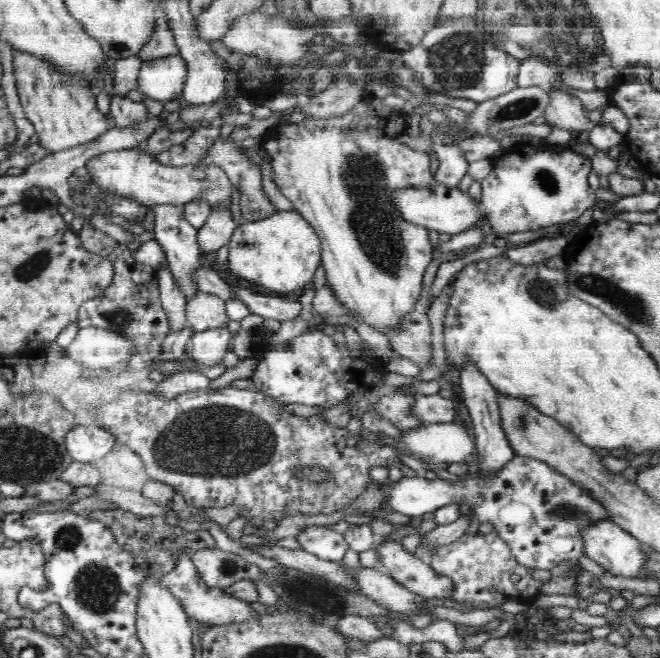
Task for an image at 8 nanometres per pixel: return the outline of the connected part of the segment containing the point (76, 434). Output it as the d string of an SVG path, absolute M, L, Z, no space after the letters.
M82 425L69 431L65 441L70 457L80 463L94 463L106 456L117 443L116 437L106 429Z

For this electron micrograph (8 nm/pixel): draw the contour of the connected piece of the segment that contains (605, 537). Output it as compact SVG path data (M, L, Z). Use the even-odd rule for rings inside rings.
M610 519L584 526L584 553L614 576L643 579L641 543Z

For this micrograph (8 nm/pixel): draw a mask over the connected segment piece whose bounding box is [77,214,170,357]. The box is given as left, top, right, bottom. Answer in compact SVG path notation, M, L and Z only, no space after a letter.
M88 214L78 232L82 244L92 254L97 254L112 263L114 276L100 297L86 300L80 305L77 316L78 330L87 326L96 326L117 332L135 344L137 353L146 357L147 346L152 338L166 338L170 332L170 323L164 313L159 295L159 280L155 269L148 264L137 262L133 253L115 238L105 232L95 230L89 223Z

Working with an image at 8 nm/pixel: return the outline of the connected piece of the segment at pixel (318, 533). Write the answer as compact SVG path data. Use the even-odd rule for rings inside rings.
M310 526L297 536L300 547L318 555L322 560L341 561L349 549L342 534L337 534L331 526Z

